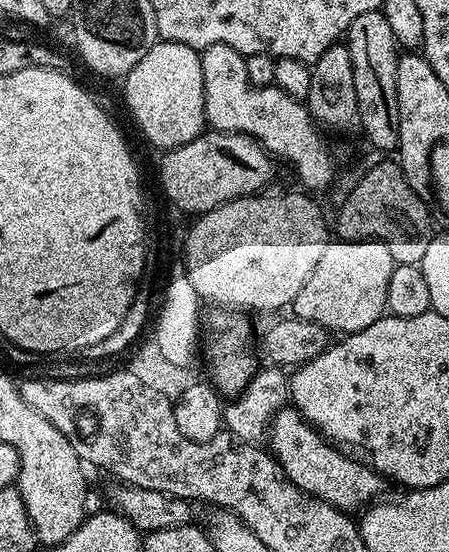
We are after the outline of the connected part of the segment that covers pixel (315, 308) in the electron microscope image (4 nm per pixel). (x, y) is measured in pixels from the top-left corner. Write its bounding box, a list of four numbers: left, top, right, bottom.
[291,239,395,335]

